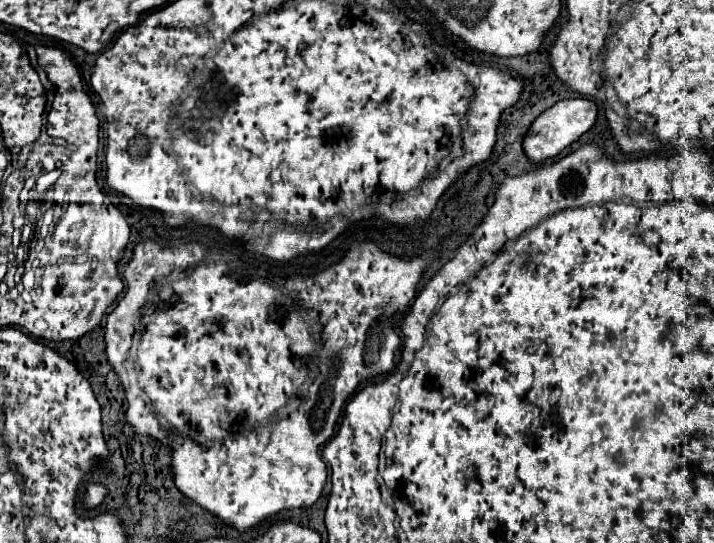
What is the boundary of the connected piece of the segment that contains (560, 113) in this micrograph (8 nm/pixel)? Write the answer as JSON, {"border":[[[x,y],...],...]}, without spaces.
{"border":[[[577,97],[577,99],[563,99],[559,103],[555,103],[553,107],[549,107],[545,113],[541,113],[535,123],[529,129],[529,135],[523,141],[523,149],[527,153],[527,157],[535,163],[541,163],[549,157],[555,157],[557,153],[561,153],[565,147],[569,147],[571,143],[575,143],[585,131],[589,131],[595,121],[597,121],[597,103],[585,97]]]}

